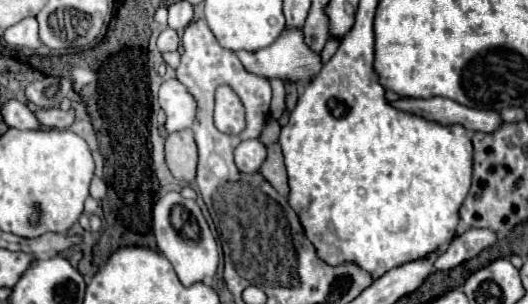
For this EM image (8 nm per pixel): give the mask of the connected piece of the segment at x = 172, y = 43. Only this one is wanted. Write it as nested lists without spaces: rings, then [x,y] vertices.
[[[166,28],[166,30],[158,36],[156,46],[158,46],[158,50],[160,50],[162,54],[164,54],[164,52],[174,52],[174,50],[178,50],[178,46],[180,46],[180,38],[178,38],[176,30]]]

